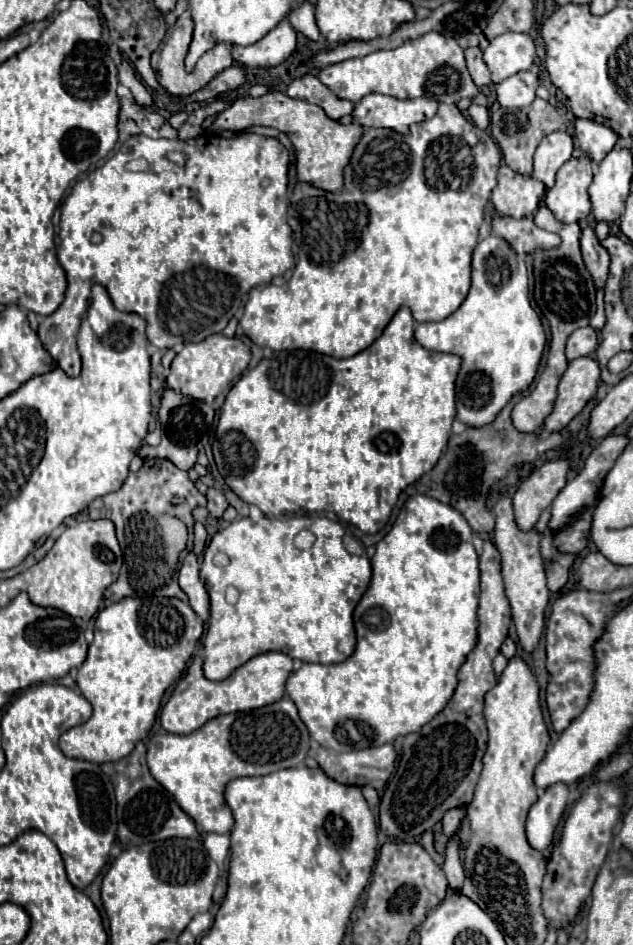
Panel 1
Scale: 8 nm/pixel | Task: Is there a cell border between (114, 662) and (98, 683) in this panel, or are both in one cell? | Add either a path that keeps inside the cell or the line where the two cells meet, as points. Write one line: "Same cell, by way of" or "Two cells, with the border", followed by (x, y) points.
Same cell, by way of (102, 677)

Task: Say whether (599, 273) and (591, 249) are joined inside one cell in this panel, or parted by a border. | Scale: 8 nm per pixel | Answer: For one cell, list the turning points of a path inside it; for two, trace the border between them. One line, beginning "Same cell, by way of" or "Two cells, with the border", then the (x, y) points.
Same cell, by way of (598, 272)

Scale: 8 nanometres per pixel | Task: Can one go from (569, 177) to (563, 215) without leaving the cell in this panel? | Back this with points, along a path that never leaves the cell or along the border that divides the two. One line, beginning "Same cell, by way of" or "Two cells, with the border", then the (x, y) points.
Same cell, by way of (564, 197)

